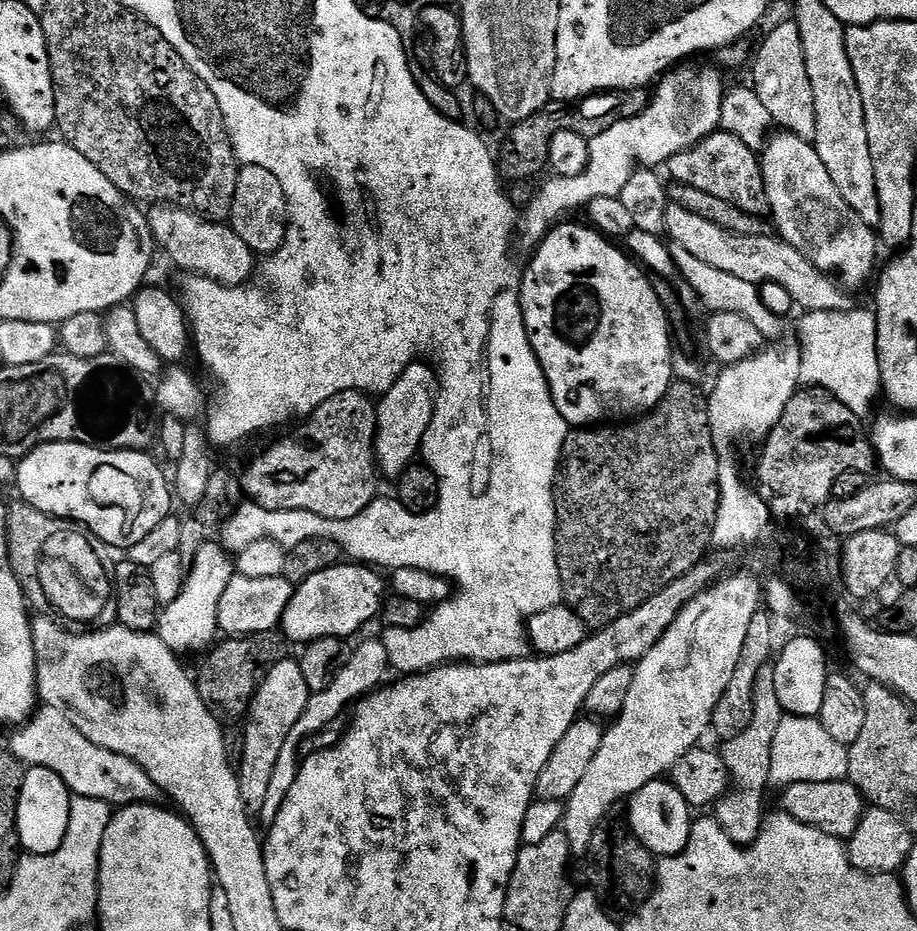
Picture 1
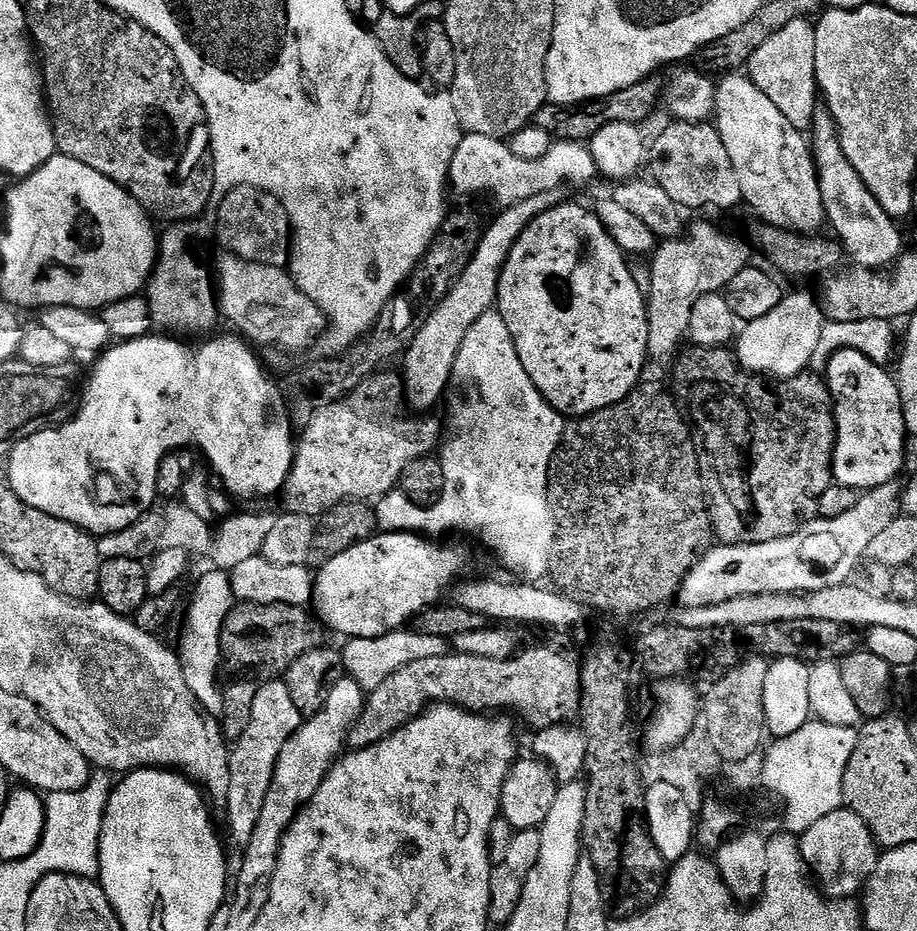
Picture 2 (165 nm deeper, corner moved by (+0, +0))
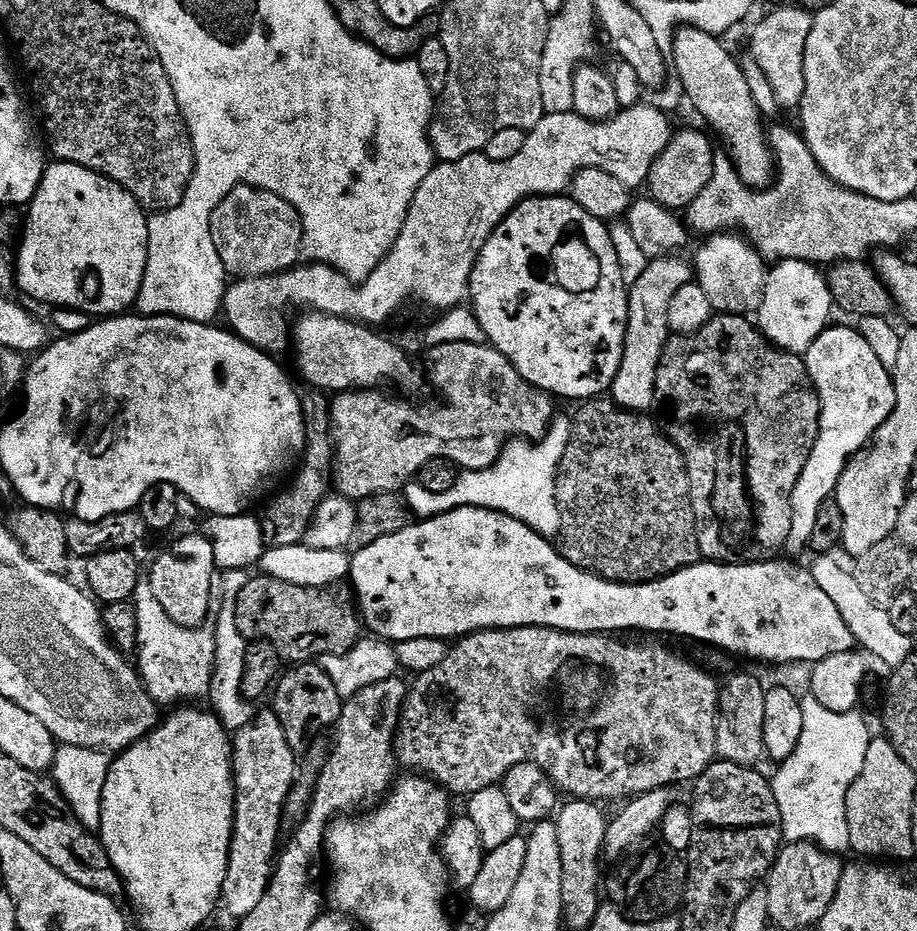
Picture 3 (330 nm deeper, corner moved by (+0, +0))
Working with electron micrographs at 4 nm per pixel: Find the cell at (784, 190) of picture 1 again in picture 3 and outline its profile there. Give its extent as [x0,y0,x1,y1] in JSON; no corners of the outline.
[670,27,774,189]

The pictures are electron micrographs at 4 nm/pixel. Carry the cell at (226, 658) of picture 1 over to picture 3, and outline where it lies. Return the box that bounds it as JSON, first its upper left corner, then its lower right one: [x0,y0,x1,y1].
[237,574,362,666]

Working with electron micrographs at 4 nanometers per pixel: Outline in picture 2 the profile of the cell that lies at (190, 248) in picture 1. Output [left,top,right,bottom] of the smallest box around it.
[214,254,326,352]

